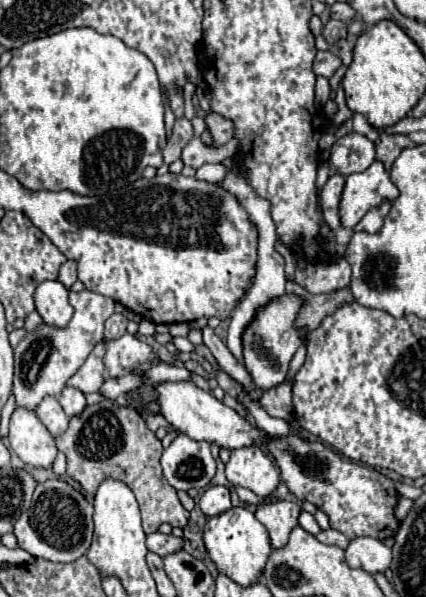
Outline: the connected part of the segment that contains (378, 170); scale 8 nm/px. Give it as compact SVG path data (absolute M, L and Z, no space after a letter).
M373 161L369 169L349 175L339 207L343 227L353 229L369 209L381 205L383 201L395 201L397 193L399 189L389 179L381 161Z

